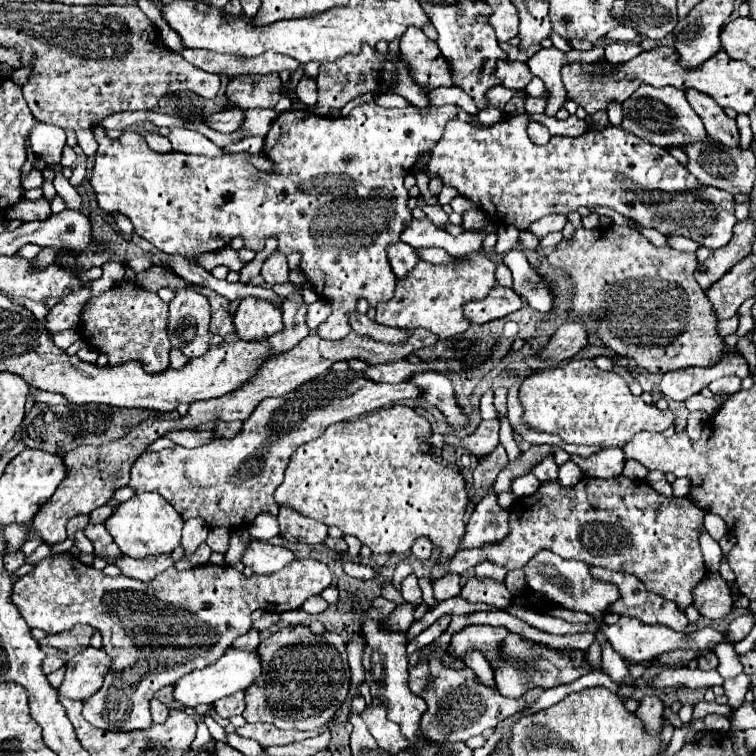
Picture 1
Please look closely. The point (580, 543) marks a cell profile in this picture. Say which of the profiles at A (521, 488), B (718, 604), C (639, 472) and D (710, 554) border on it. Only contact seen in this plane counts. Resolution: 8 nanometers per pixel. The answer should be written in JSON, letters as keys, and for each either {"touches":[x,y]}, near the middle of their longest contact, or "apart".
{"A":{"touches":[531,494]},"B":{"touches":[695,586]},"C":{"touches":[631,478]},"D":{"touches":[700,549]}}

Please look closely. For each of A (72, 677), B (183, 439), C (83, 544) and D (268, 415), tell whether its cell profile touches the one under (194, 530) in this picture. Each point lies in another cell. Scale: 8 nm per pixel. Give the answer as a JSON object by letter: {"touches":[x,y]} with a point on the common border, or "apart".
{"A":"apart","B":"apart","C":"apart","D":{"touches":[200,518]}}

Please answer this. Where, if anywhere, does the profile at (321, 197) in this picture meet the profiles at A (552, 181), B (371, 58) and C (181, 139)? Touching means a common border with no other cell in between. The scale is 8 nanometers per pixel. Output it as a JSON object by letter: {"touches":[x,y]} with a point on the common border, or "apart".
{"A":{"touches":[442,133]},"B":{"touches":[321,116]},"C":{"touches":[197,154]}}

